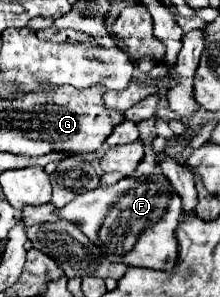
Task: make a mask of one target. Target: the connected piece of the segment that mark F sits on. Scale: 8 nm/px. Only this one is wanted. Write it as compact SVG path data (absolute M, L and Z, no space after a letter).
M161 173L131 179L125 177L115 185L99 185L93 191L77 195L63 209L57 209L59 219L77 223L81 231L115 263L129 267L147 267L169 271L177 261L175 229L183 217L181 199Z

